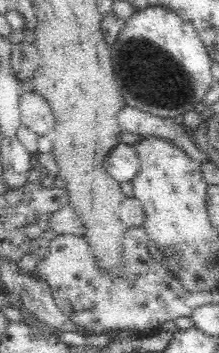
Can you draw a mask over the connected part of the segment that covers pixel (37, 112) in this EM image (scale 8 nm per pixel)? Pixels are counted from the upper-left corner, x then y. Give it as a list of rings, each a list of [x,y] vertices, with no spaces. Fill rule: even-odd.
[[[34,91],[22,92],[19,109],[24,129],[31,130],[38,137],[52,135],[56,126],[56,117],[44,97]]]

